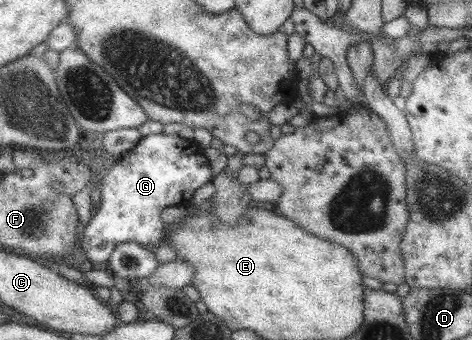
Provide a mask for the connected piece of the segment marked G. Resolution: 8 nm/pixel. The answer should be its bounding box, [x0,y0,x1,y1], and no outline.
[80,132,212,264]

